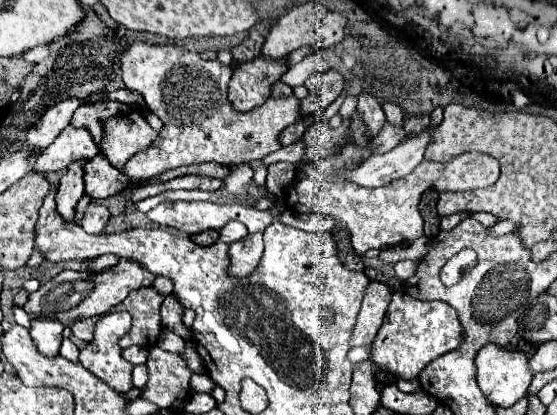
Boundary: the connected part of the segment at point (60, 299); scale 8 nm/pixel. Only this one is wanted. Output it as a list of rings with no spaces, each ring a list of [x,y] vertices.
[[[121,259],[117,267],[101,273],[89,273],[89,271],[61,271],[57,277],[41,285],[35,293],[29,295],[29,301],[23,305],[23,309],[31,317],[41,319],[55,319],[67,327],[71,327],[75,321],[89,319],[95,315],[109,313],[115,305],[125,301],[125,297],[139,287],[153,285],[153,273],[147,273],[143,267],[137,267],[137,263],[127,263]]]

